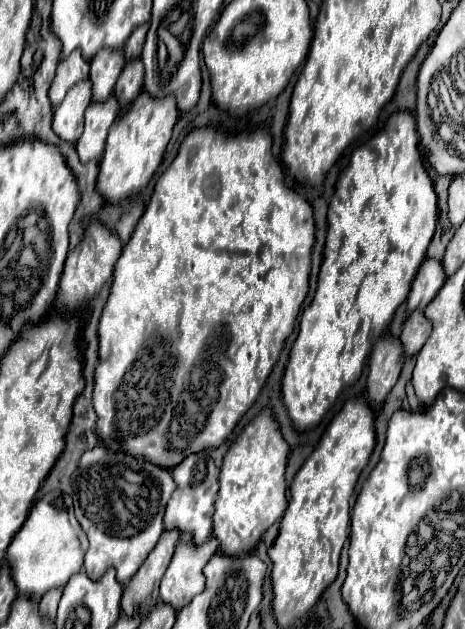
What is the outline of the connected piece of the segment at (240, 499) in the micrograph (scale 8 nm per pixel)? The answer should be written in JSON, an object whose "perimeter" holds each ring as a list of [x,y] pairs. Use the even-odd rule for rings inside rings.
{"perimeter":[[[270,407],[262,409],[238,439],[230,445],[220,471],[220,489],[214,501],[214,537],[220,543],[220,553],[238,557],[250,553],[262,533],[274,525],[286,511],[286,481],[284,469],[288,445],[278,429]]]}

